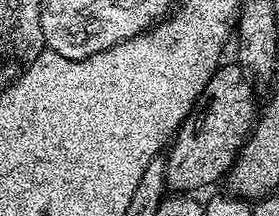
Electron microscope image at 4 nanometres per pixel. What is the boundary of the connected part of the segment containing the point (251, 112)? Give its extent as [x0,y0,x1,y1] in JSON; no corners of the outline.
[164,64,258,192]

